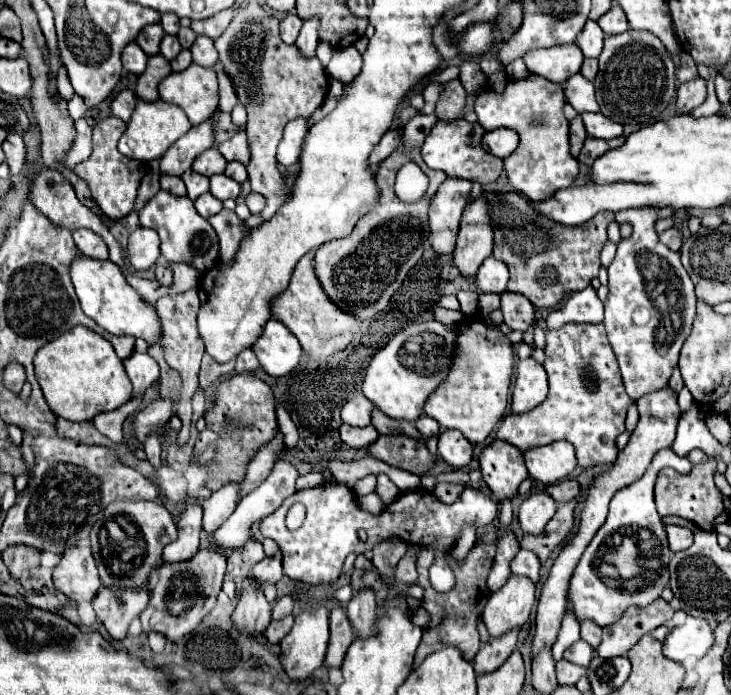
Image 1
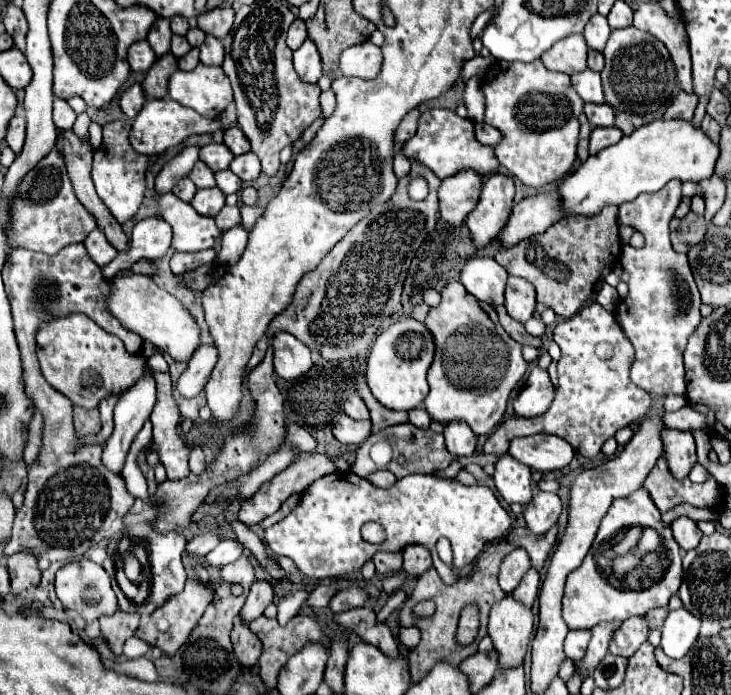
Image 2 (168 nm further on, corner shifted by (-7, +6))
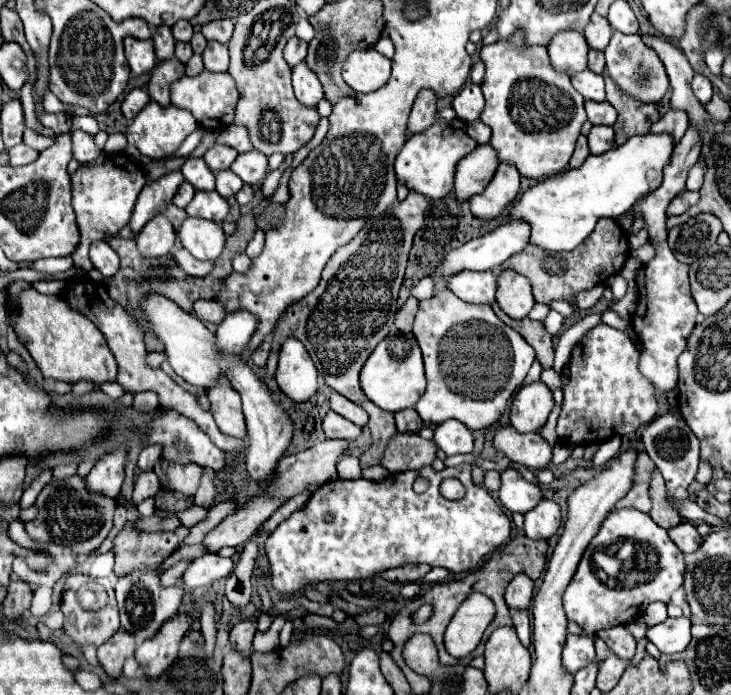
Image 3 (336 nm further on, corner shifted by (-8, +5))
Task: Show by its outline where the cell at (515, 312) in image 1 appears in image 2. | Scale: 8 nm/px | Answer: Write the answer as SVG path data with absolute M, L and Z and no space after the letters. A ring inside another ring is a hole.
M509 276L507 290L505 290L505 308L509 316L517 322L527 322L535 312L535 290L527 280L521 280L517 276Z

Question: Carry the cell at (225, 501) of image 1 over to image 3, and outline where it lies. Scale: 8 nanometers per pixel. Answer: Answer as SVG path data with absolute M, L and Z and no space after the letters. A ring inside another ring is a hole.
M180 561L180 563L178 563L178 565L174 565L172 569L164 571L164 573L160 575L160 581L162 581L162 585L164 585L164 587L178 585L178 581L180 581L180 577L182 577L184 569L188 567L188 563L190 563L190 561Z

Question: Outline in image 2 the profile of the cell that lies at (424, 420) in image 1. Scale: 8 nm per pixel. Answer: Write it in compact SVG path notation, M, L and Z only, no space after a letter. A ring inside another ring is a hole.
M413 408L413 410L409 410L409 422L415 424L417 428L429 428L431 416L427 416L427 412L423 408Z

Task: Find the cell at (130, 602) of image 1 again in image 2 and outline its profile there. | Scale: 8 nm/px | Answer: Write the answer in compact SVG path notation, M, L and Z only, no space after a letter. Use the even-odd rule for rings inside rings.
M117 610L111 616L99 618L101 632L103 632L105 640L109 642L115 656L121 656L125 640L135 634L135 630L139 626L139 620L141 620L141 616L137 612L123 612L123 610Z

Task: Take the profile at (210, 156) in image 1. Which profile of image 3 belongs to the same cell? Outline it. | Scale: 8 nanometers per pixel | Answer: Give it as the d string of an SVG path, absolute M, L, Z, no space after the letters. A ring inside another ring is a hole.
M214 145L214 147L210 147L210 149L206 151L206 155L204 155L206 165L208 165L214 173L218 173L218 171L222 171L222 169L228 169L228 167L234 163L234 159L236 159L236 149L226 147L226 145Z

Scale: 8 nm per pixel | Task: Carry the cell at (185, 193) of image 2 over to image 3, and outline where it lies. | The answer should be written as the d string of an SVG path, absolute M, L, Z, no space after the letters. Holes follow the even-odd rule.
M184 181L184 183L180 185L180 189L178 189L178 193L174 195L174 205L180 207L180 209L184 209L184 207L192 201L194 193L196 193L196 189L194 189L188 181Z

